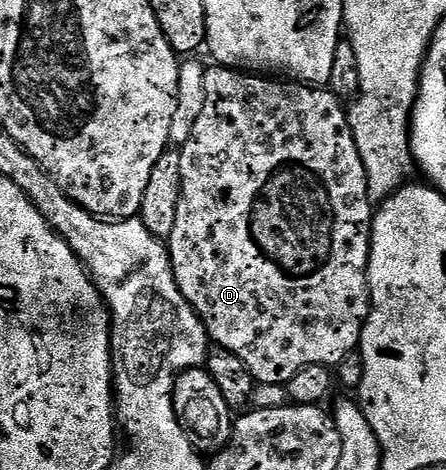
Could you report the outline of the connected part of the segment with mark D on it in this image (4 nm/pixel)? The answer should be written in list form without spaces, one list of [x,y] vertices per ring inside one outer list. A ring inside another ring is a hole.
[[[211,65],[206,68],[203,84],[207,96],[205,109],[193,125],[193,133],[181,147],[181,197],[177,201],[177,225],[169,240],[171,268],[177,285],[207,327],[210,342],[216,348],[233,353],[245,361],[256,384],[286,385],[301,369],[309,365],[334,368],[335,363],[359,351],[363,326],[371,316],[371,284],[369,268],[373,263],[373,204],[369,197],[365,165],[353,141],[353,129],[347,120],[348,108],[342,107],[340,96],[319,85],[294,81],[276,81],[258,73],[244,73],[230,67]]]

